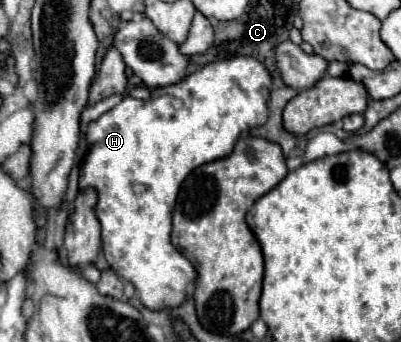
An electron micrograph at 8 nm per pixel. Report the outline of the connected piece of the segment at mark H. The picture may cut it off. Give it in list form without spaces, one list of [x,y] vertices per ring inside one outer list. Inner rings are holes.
[[[240,56],[240,58],[232,58],[232,60],[224,60],[224,62],[212,62],[208,66],[204,66],[206,70],[196,70],[194,74],[186,76],[182,82],[178,84],[172,84],[168,88],[158,88],[152,92],[152,98],[150,100],[138,100],[132,96],[125,96],[122,101],[114,108],[110,109],[98,120],[94,120],[88,130],[86,130],[86,140],[88,140],[88,152],[84,156],[84,162],[80,166],[80,188],[86,188],[86,186],[94,186],[96,192],[98,192],[98,204],[96,204],[96,216],[102,224],[102,250],[104,250],[104,256],[108,260],[108,264],[114,268],[114,272],[120,276],[120,278],[126,278],[128,282],[132,282],[136,286],[136,296],[140,298],[140,302],[148,308],[148,310],[162,310],[162,308],[178,308],[182,302],[186,302],[188,298],[188,286],[194,284],[194,278],[198,276],[192,262],[172,246],[170,242],[170,232],[172,232],[172,210],[174,210],[174,202],[176,202],[176,196],[178,196],[178,190],[184,182],[184,178],[198,166],[206,164],[206,162],[212,162],[212,160],[218,160],[218,158],[224,158],[226,154],[230,154],[230,150],[234,148],[234,142],[238,140],[238,136],[248,130],[248,128],[254,128],[254,126],[262,126],[262,122],[266,122],[268,118],[268,96],[270,96],[270,84],[272,84],[272,78],[268,74],[268,70],[256,60],[256,58],[250,58],[250,56]]]

